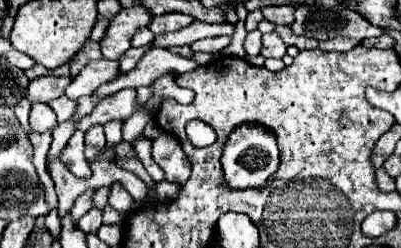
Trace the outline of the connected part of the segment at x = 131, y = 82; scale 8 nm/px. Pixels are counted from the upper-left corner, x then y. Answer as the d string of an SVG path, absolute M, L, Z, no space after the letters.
M151 48L137 62L137 66L131 72L119 74L115 80L111 80L107 84L101 84L99 90L93 94L93 98L101 100L103 96L107 96L111 92L119 92L125 88L137 89L142 86L149 86L153 80L157 80L157 76L161 76L161 72L169 72L169 68L173 68L173 72L181 74L181 72L187 72L195 66L197 64L193 64L193 60L171 54L165 48Z

